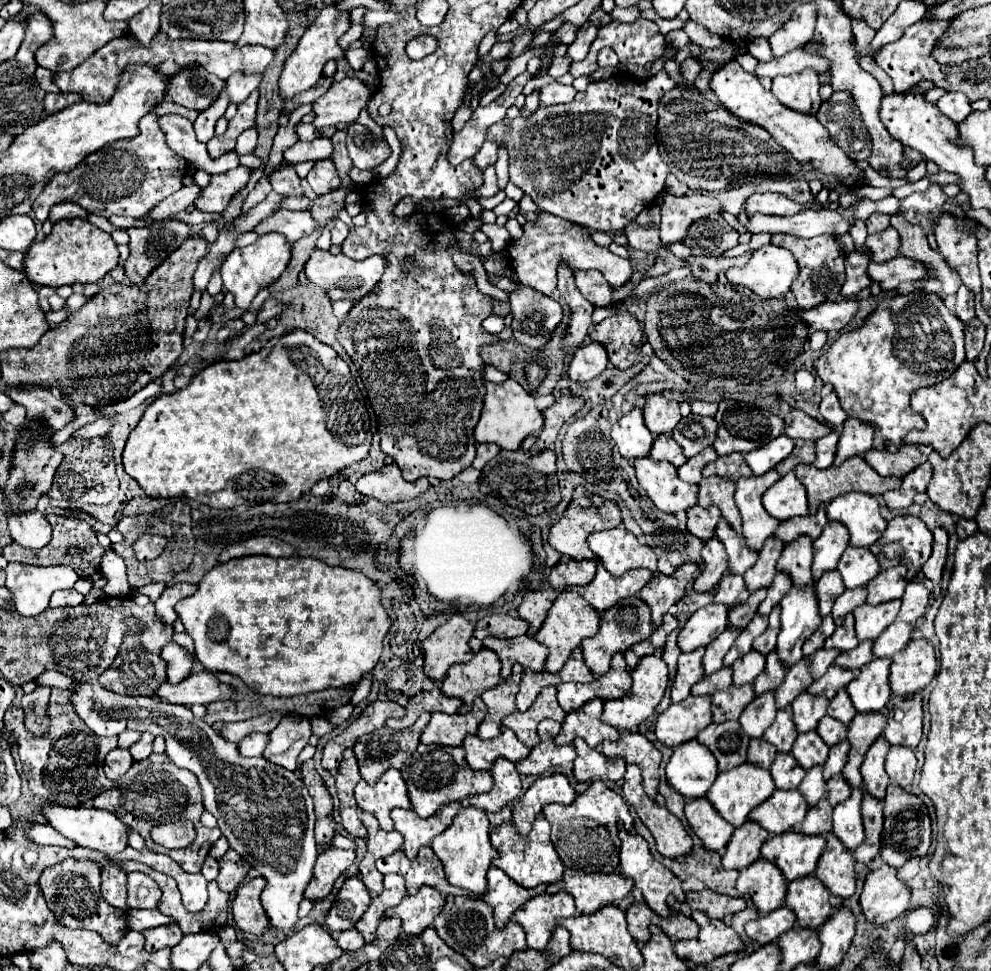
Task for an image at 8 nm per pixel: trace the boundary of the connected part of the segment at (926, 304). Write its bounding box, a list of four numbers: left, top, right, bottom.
[815,292,965,452]

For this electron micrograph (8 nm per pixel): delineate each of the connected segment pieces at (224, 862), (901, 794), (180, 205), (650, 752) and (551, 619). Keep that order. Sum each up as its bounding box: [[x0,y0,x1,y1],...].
[[217,850,251,894],[881,784,931,868],[145,184,201,220],[599,732,661,798],[535,590,599,672]]

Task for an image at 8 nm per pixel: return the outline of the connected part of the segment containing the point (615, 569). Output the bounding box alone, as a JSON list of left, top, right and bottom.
[587,528,657,576]

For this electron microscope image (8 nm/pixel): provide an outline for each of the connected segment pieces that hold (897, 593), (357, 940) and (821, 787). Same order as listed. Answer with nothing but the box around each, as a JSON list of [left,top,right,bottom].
[[867,566,907,604],[337,928,363,952],[799,766,825,806]]

